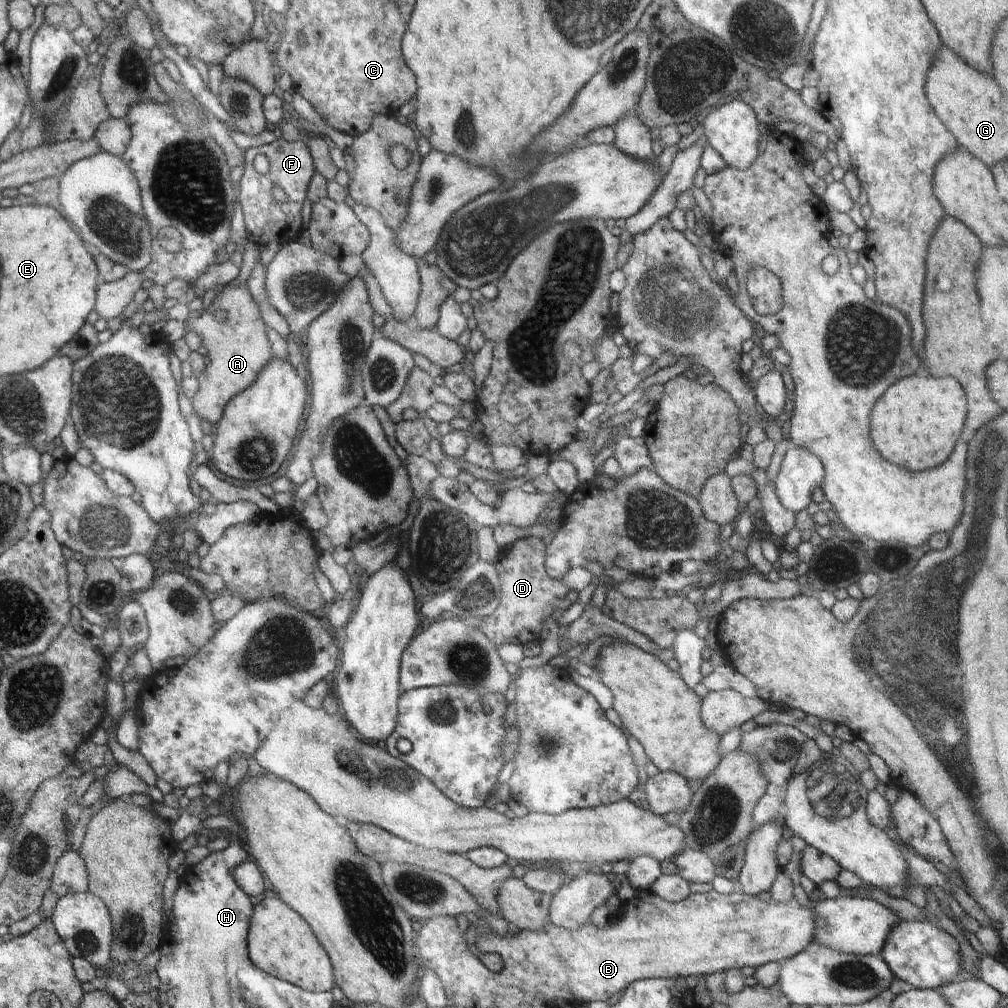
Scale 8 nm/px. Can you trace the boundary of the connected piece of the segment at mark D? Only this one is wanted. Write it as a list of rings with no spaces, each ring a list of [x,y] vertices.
[[[537,537],[520,538],[499,550],[494,566],[501,581],[502,602],[498,606],[500,616],[496,616],[500,622],[498,630],[490,634],[496,648],[506,643],[524,646],[537,641],[540,644],[544,620],[556,610],[558,600],[566,598],[568,587],[561,579],[550,579],[546,574],[546,551],[546,544]]]

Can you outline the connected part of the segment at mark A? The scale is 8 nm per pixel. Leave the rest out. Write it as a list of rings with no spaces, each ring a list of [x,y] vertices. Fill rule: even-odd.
[[[244,285],[226,286],[206,310],[200,310],[198,318],[190,326],[200,336],[210,358],[204,371],[196,375],[200,387],[191,400],[196,414],[214,426],[224,417],[229,402],[248,390],[272,364],[270,340],[266,336],[263,319],[260,318],[258,304]]]

